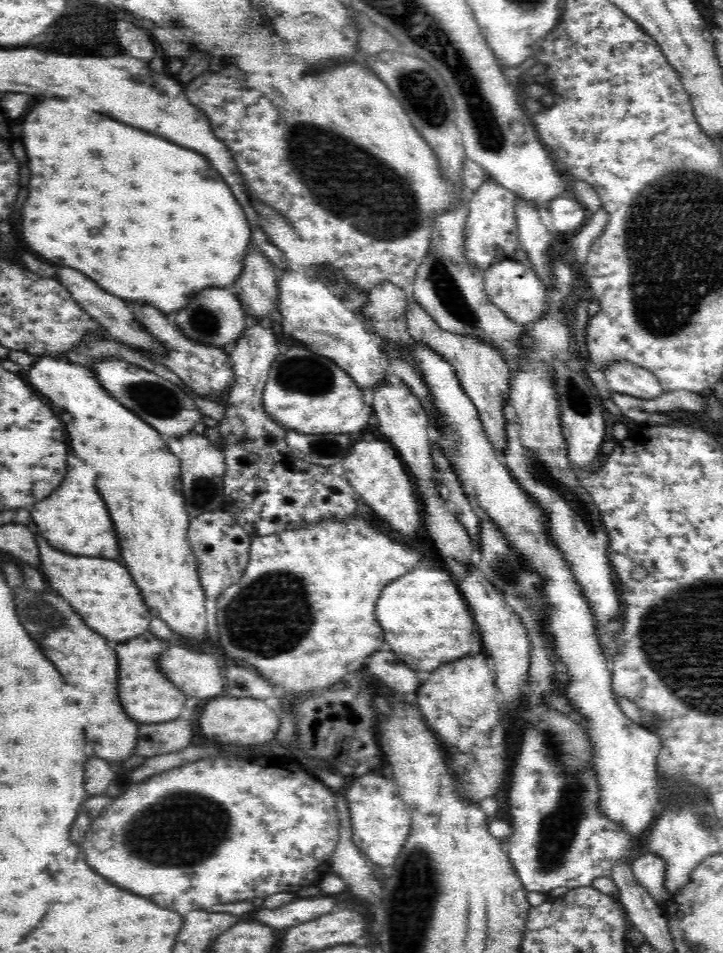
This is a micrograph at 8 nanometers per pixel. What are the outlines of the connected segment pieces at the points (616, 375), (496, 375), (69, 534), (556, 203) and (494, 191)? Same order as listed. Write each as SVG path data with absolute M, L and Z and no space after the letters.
M634 363L614 364L605 372L605 377L612 391L627 396L646 400L664 394L660 380L654 376L654 373L634 366Z
M409 297L406 309L407 331L415 344L420 344L424 349L430 349L435 352L439 358L445 360L451 370L454 370L454 376L458 379L460 389L463 394L474 403L476 414L479 416L479 422L483 428L483 434L490 439L491 446L494 447L496 455L502 456L508 437L506 436L506 421L503 413L504 402L508 400L508 391L510 390L511 368L506 360L500 357L498 351L492 347L486 347L482 342L468 337L450 335L444 332L422 307L413 302Z
M70 454L68 460L68 472L64 482L52 496L46 500L40 500L32 510L32 520L38 528L38 532L58 550L68 554L80 554L80 556L98 556L116 560L118 558L118 536L114 536L114 524L110 520L106 502L102 496L98 496L98 490L94 486L96 478L90 474L90 468L78 460L78 456Z
M574 197L556 198L549 204L547 219L552 231L568 232L576 230L586 222L589 213Z
M488 178L468 200L466 224L463 225L463 258L465 264L477 270L488 270L490 266L508 259L521 257L521 241L518 240L516 206L518 199L506 187L499 186Z

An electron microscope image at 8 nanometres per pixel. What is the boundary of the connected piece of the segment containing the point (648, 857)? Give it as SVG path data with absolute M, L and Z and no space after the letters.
M650 851L644 853L635 860L632 860L631 870L638 882L648 888L650 896L656 902L664 902L670 900L670 896L666 896L666 892L662 892L662 877L666 877L666 865L658 855L650 854Z

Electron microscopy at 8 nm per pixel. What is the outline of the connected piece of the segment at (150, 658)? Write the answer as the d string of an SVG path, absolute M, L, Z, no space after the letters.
M146 632L142 636L137 636L138 640L128 640L126 644L120 644L116 648L118 652L118 660L120 660L120 702L126 708L128 716L132 718L131 722L140 724L140 726L169 723L182 716L184 704L188 697L170 679L163 678L155 660L163 649L174 646L176 641L172 638L162 639L152 636L152 633Z

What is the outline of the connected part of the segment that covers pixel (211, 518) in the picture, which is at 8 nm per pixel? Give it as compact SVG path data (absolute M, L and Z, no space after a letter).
M220 508L203 512L191 519L187 537L189 547L198 563L199 579L206 598L218 601L223 590L242 576L250 558L251 536L236 523L230 513Z

